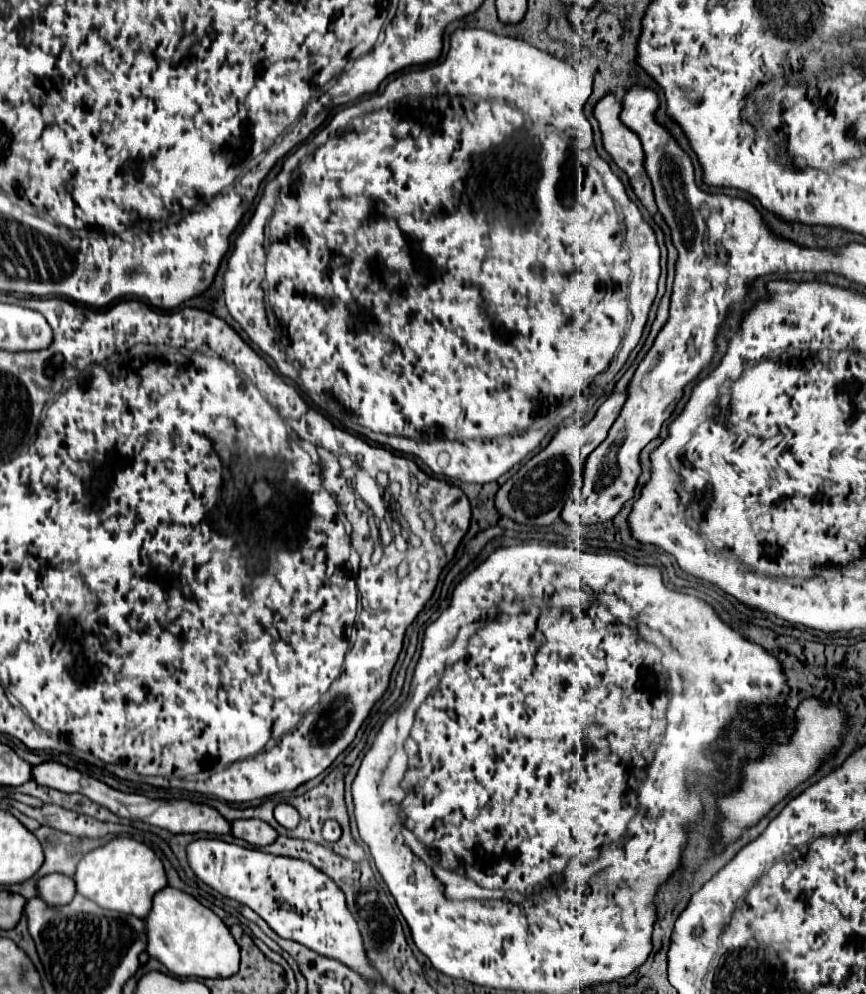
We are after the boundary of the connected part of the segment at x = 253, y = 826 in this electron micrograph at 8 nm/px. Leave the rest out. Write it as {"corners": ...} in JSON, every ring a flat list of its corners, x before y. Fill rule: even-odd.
{"corners":[[235,820,233,822,233,836,259,848,259,846,273,844,279,834,275,828,271,828,263,820]]}

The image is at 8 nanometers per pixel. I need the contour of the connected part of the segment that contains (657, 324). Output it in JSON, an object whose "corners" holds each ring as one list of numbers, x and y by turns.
{"corners":[[669,276,669,282,667,282,667,292,665,292,665,296,663,296,663,300,661,300,661,304,659,304,659,308,657,308,657,318,655,318,653,326,651,326,649,342,655,340,657,332,659,332,659,330,663,328,663,324,667,322,667,316,669,316,669,296,671,296,671,276]]}

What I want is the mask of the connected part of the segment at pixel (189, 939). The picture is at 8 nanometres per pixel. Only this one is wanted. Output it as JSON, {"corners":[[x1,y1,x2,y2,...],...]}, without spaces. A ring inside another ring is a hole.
{"corners":[[163,888,153,898,153,908,147,916,147,952,149,956,155,956,161,960,175,976,195,976,195,978,229,978,239,972,239,946,235,938,231,936,229,928,223,924,223,920,205,908,201,902,197,902,193,896,177,890,177,888]]}

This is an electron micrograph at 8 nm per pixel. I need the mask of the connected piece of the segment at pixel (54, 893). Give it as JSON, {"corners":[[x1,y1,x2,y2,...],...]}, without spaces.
{"corners":[[51,874,39,880,39,898,43,898,51,906,69,904,75,894,77,894,75,880,71,876]]}

